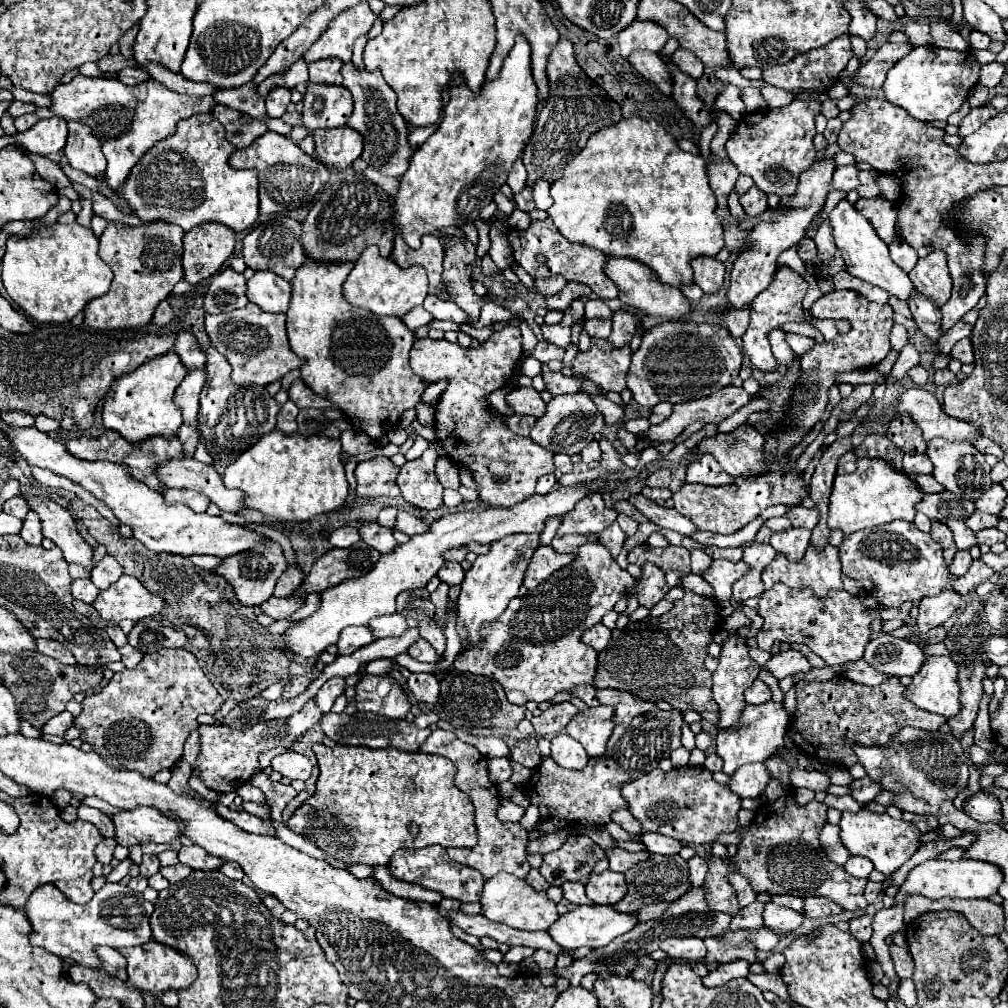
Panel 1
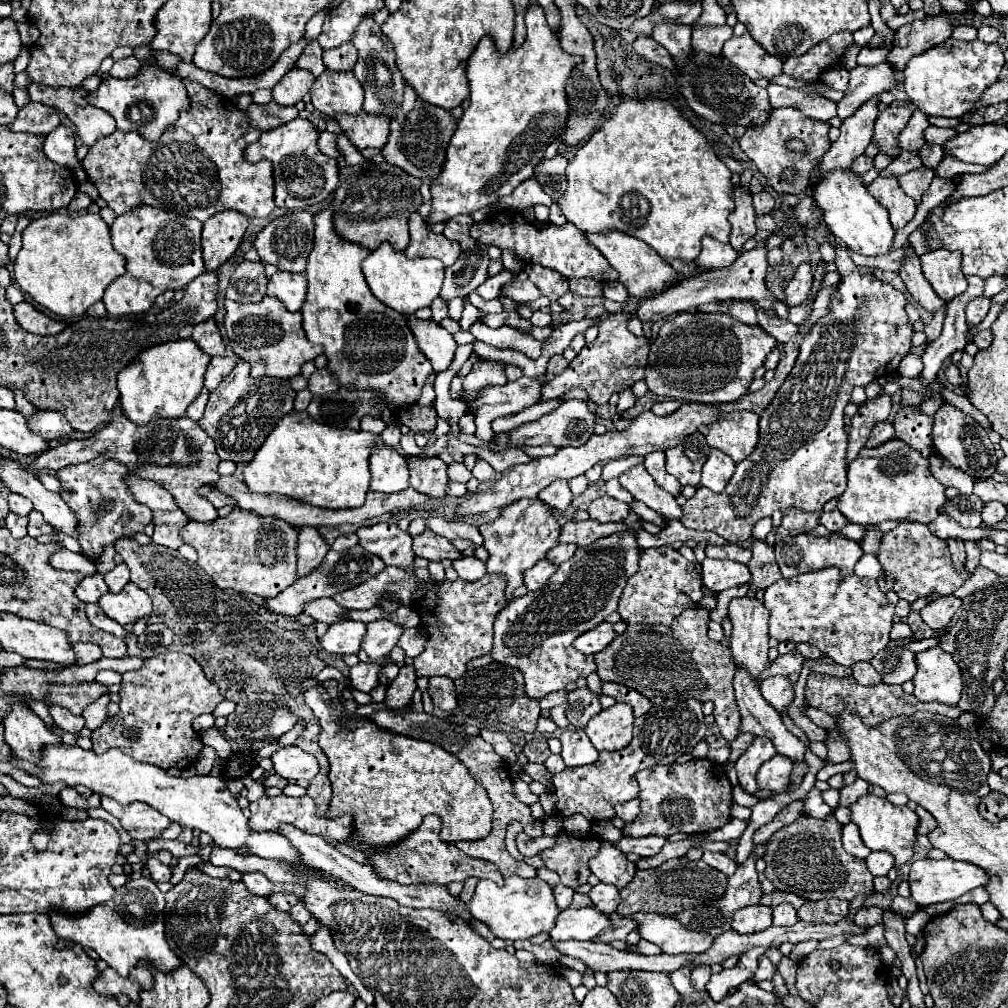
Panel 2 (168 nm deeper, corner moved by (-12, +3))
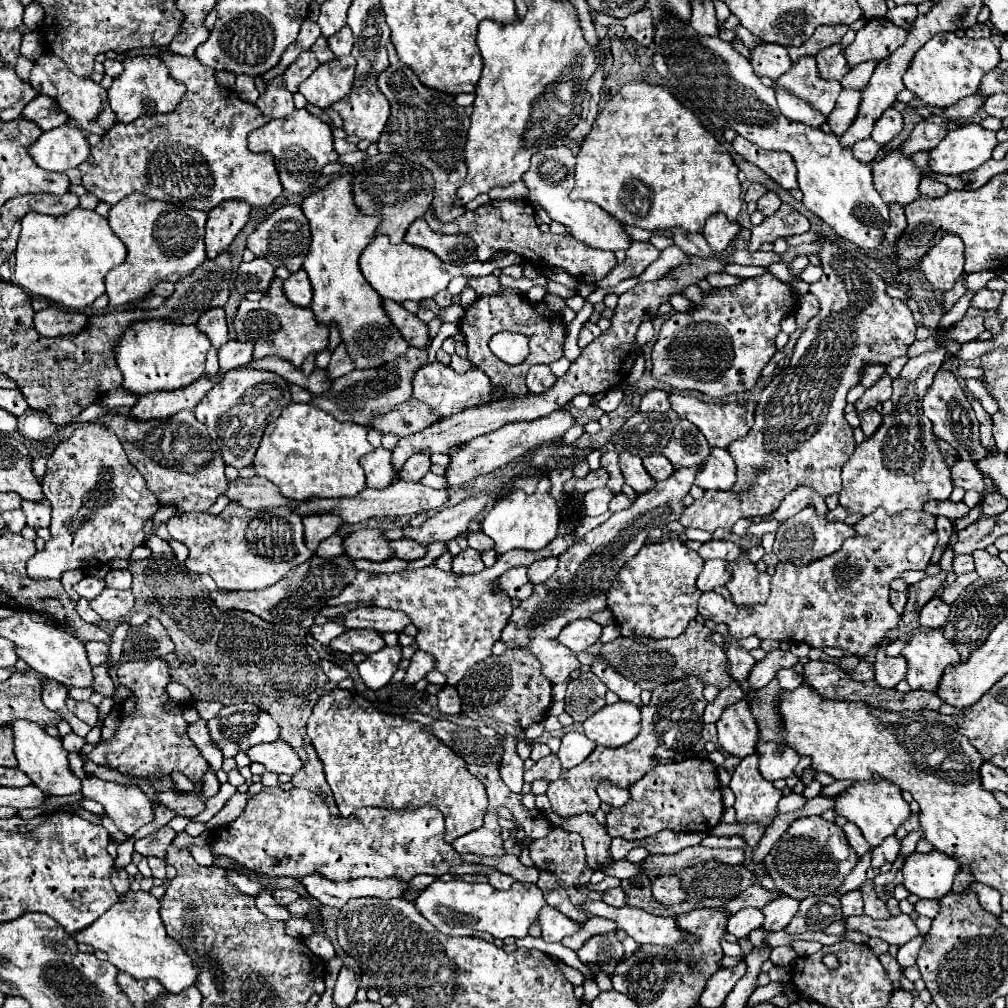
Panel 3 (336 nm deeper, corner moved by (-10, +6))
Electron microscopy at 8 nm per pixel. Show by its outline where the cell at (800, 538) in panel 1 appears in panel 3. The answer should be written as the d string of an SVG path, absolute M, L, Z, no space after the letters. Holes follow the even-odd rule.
M800 486L800 488L792 490L792 492L786 496L786 500L780 504L780 508L772 514L772 520L782 522L782 520L798 514L802 508L806 508L806 506L810 506L810 504L814 504L818 512L826 512L826 510L828 510L828 508L826 508L826 502L824 502L824 498L822 498L820 494L812 492L812 488Z

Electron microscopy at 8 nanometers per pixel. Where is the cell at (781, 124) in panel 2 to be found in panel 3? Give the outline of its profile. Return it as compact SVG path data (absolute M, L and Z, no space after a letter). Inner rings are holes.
M736 136L736 140L732 142L734 150L744 156L744 160L748 160L750 164L758 166L760 170L764 170L774 182L778 182L784 190L792 190L798 188L798 180L796 180L796 166L794 160L788 152L774 152L774 150L762 150L760 146L748 142L742 136Z

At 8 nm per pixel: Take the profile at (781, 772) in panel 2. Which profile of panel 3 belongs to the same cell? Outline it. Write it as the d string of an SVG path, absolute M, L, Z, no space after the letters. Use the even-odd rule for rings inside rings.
M758 742L756 752L760 756L758 770L764 776L764 780L768 780L768 782L792 776L796 764L800 762L800 756L796 752L792 752L792 748L786 744Z

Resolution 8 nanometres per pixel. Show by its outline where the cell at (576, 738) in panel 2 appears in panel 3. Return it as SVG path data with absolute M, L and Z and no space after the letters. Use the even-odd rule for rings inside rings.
M568 732L562 738L560 750L558 750L558 758L562 762L562 768L572 768L576 764L580 764L592 750L596 744L592 744L592 740L588 740L582 732Z

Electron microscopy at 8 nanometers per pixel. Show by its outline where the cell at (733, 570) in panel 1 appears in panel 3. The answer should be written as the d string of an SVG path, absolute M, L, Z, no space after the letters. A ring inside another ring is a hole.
M708 560L708 562L704 562L704 568L698 574L696 588L700 592L708 592L718 586L724 586L728 580L730 580L730 576L726 572L726 562L724 560Z

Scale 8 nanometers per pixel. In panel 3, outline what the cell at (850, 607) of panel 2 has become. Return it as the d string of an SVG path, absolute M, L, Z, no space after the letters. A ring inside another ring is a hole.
M878 508L874 514L864 516L854 528L858 534L848 538L840 552L832 556L822 556L808 566L794 566L788 562L780 562L772 576L772 592L766 604L758 606L736 606L732 598L722 598L716 592L704 592L698 600L698 612L704 620L712 620L716 624L726 624L728 634L734 638L772 638L778 642L806 642L812 648L842 648L850 650L854 656L864 658L876 644L882 642L888 630L896 628L900 616L892 610L889 603L890 582L898 578L906 570L924 570L930 564L932 552L938 542L934 516L926 512L910 512L904 510L900 514L886 514L884 508Z

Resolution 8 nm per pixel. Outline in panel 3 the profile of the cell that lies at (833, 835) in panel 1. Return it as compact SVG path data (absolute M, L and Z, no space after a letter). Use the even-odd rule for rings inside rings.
M846 822L846 824L844 824L844 832L846 832L846 838L848 838L850 846L856 850L856 854L858 854L858 856L866 854L866 852L872 848L872 846L864 840L864 836L862 836L862 832L856 828L856 824Z

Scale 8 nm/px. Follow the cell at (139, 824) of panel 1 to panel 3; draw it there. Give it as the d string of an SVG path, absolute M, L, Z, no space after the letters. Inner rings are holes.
M88 776L82 780L82 796L100 802L112 822L128 836L134 836L140 826L154 818L152 802L138 786L122 786Z

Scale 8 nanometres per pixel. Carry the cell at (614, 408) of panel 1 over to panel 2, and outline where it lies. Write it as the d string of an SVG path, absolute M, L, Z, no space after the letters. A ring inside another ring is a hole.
M554 355L554 357L550 357L550 361L548 361L548 371L550 371L552 375L560 375L566 367L568 367L568 361L566 361L562 355Z

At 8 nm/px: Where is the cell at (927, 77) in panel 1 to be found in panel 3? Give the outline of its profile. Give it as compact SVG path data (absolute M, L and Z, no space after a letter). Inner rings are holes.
M942 32L932 36L914 56L908 72L904 74L904 84L912 90L924 104L934 108L948 108L958 100L978 92L980 80L1000 62L998 48L986 40L974 40L968 36L956 36L954 32Z

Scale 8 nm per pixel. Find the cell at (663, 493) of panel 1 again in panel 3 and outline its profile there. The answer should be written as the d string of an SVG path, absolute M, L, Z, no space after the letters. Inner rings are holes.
M654 454L654 456L644 458L644 468L648 470L648 474L650 474L654 480L666 480L666 478L670 478L672 472L674 472L672 464L670 464L668 458L664 458L662 454Z

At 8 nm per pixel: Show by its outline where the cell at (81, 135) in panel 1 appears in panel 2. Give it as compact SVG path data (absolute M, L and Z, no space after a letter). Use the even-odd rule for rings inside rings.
M32 83L28 87L28 95L32 101L64 111L68 119L74 123L78 139L86 147L92 147L98 139L112 135L112 131L116 131L114 119L106 111L90 105L84 99L86 91L66 89L66 87L54 89L54 87L42 87Z

